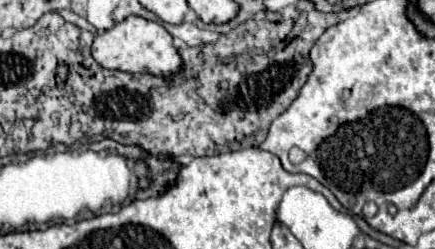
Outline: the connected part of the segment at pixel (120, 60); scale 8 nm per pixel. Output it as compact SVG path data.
M127 17L113 29L101 33L93 41L93 59L105 69L117 69L127 73L151 73L157 77L171 77L183 69L183 59L173 45L173 37L155 21L143 17Z

